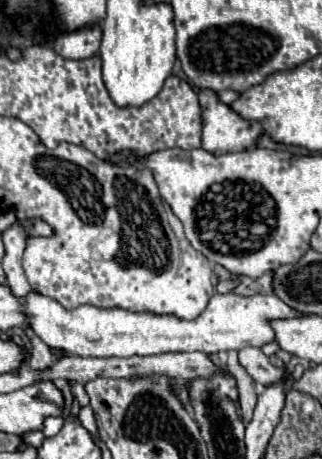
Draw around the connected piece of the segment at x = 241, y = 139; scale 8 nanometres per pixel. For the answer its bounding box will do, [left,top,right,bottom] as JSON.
[198,90,264,154]

